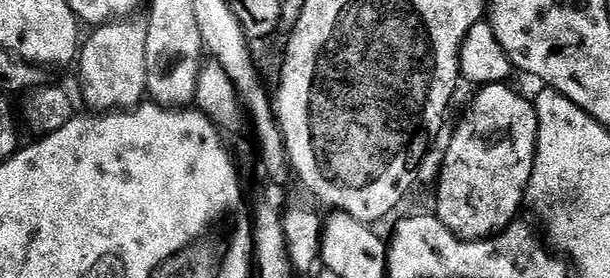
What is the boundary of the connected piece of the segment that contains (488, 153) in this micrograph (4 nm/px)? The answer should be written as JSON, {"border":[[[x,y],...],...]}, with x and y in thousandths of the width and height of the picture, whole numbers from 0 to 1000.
{"border":[[[813,295],[808,309],[790,309],[779,327],[780,342],[774,353],[774,371],[767,381],[767,399],[761,410],[761,428],[754,439],[754,457],[741,482],[741,500],[734,511],[734,543],[728,554],[728,586],[721,597],[721,673],[715,683],[715,745],[711,766],[715,781],[725,791],[725,806],[731,806],[731,820],[738,820],[738,835],[744,835],[754,856],[805,856],[828,827],[838,799],[848,795],[852,737],[861,737],[862,687],[866,680],[866,651],[872,644],[872,608],[875,604],[875,576],[879,572],[879,482],[885,471],[885,424],[879,410],[879,385],[870,363],[866,367],[846,324],[838,324],[838,306],[825,295]]]}

